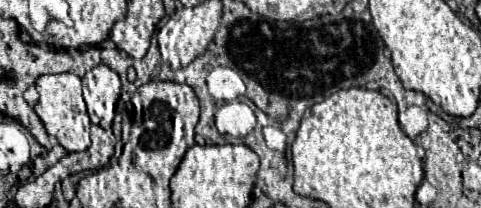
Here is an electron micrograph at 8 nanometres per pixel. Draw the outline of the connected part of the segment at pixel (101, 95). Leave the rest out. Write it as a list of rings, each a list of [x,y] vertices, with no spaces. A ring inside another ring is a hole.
[[[100,64],[86,72],[82,78],[84,84],[84,102],[88,106],[88,116],[92,124],[112,128],[116,102],[120,98],[120,78],[114,70]]]

